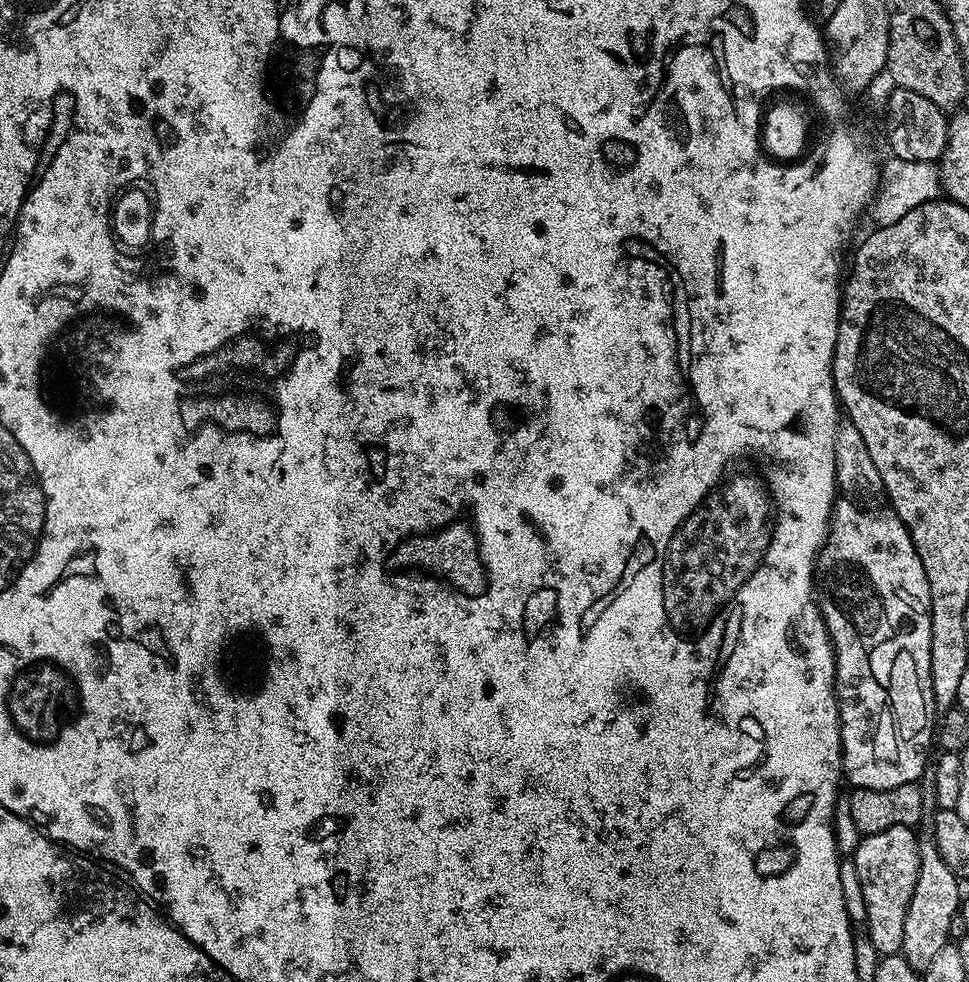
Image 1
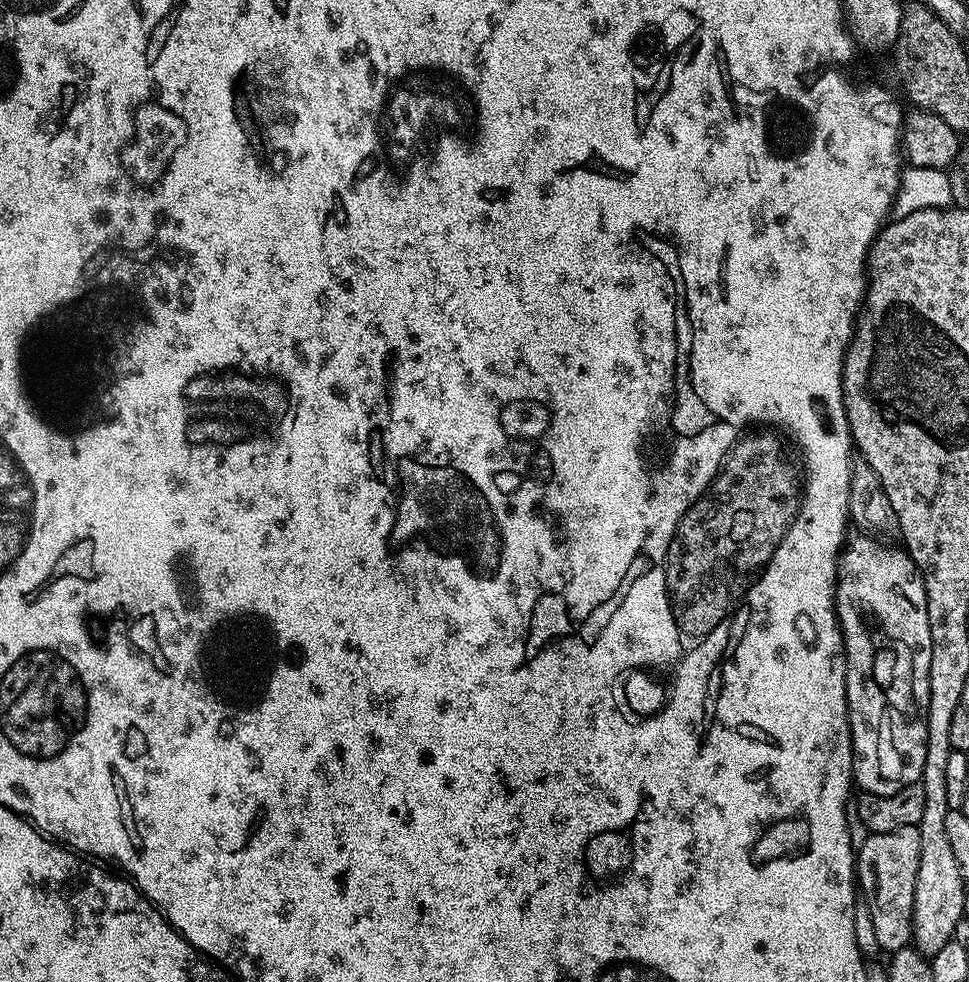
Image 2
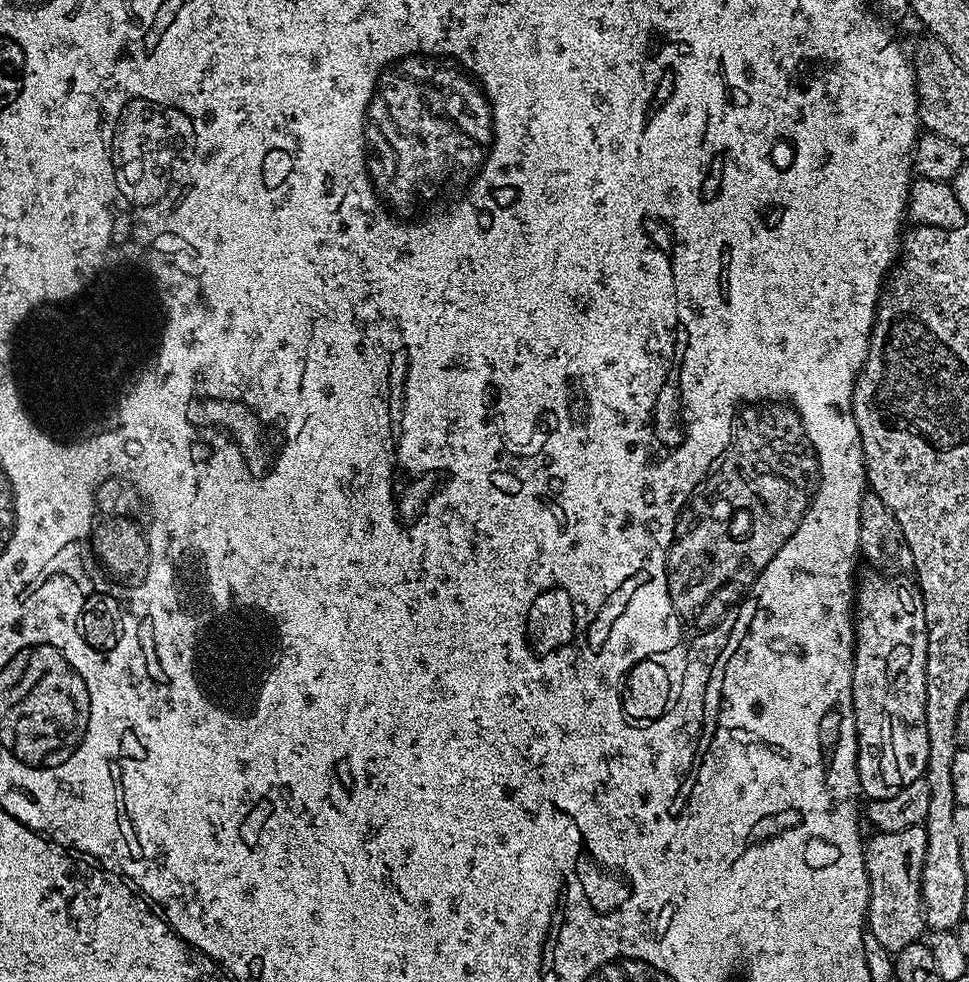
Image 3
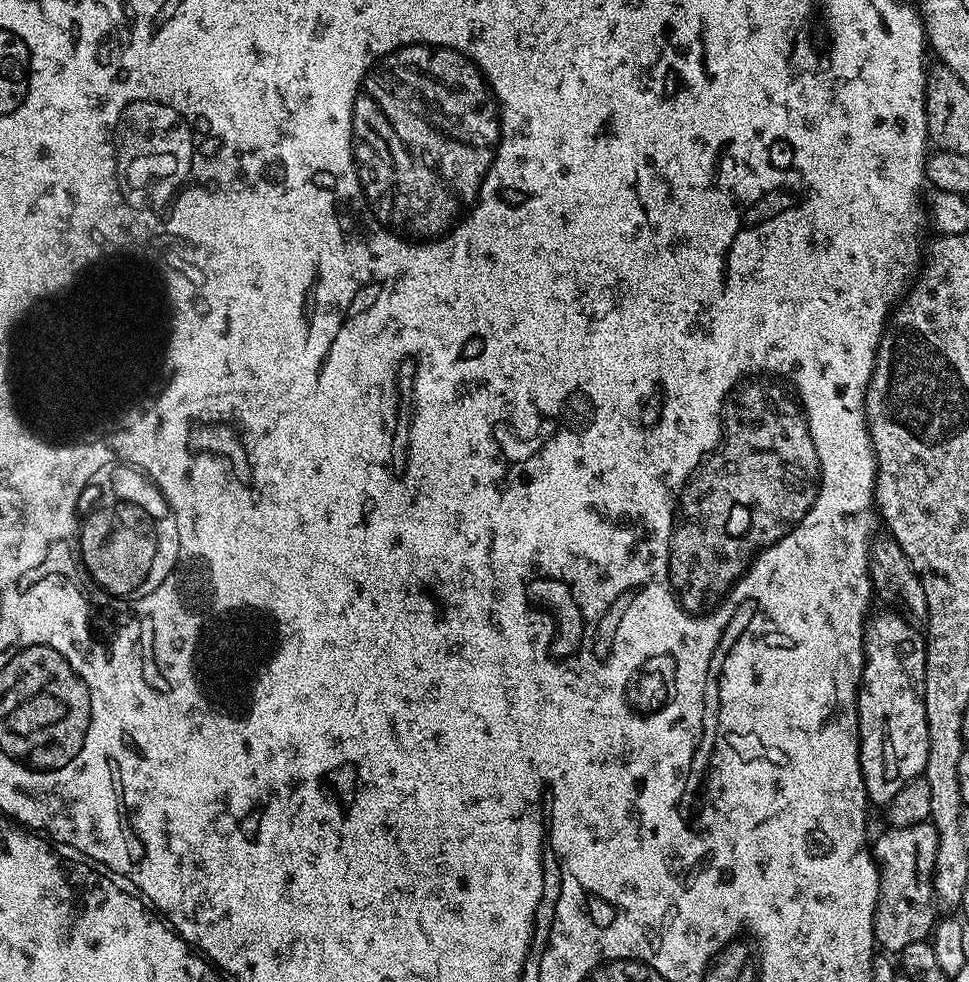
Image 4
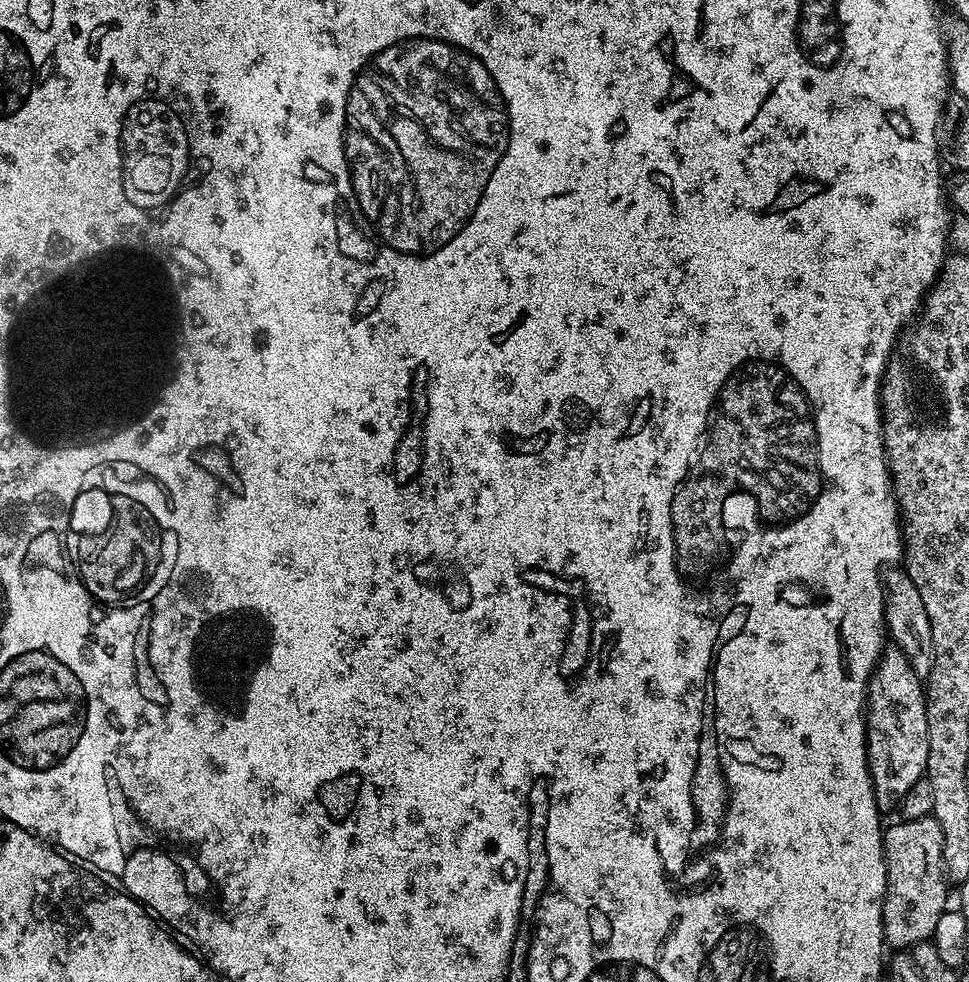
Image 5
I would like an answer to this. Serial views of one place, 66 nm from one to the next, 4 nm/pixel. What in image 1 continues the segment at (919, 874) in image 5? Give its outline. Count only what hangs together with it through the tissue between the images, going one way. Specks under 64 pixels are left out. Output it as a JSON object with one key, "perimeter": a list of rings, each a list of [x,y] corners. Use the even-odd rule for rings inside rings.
{"perimeter":[[[906,825],[891,826],[881,833],[865,835],[857,846],[854,859],[856,869],[862,882],[862,898],[866,898],[866,935],[874,950],[881,956],[895,956],[902,946],[902,926],[906,926],[906,910],[910,906],[910,898],[914,894],[914,882],[918,882],[918,854],[917,833]]]}

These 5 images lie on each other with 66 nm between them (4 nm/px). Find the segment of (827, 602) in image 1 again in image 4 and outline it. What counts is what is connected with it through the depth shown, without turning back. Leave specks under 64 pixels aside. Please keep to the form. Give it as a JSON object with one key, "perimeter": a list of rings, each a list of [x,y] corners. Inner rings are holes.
{"perimeter":[[[880,612],[867,621],[864,629],[864,669],[860,675],[860,691],[856,694],[856,713],[860,719],[860,772],[864,775],[864,785],[868,791],[868,799],[873,805],[888,805],[891,799],[908,782],[919,777],[926,766],[928,757],[928,727],[926,726],[926,706],[924,705],[924,654],[926,651],[925,641],[899,616],[896,612]]]}

